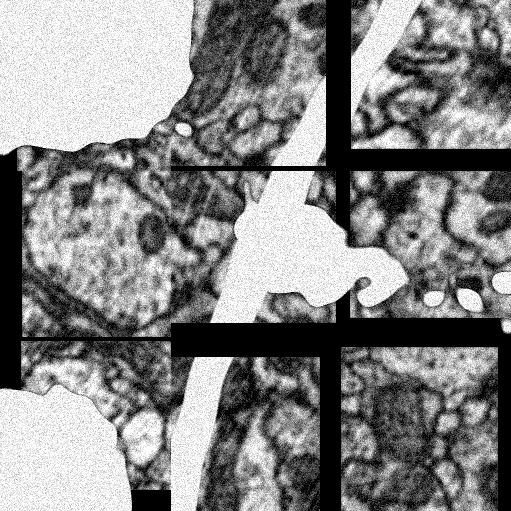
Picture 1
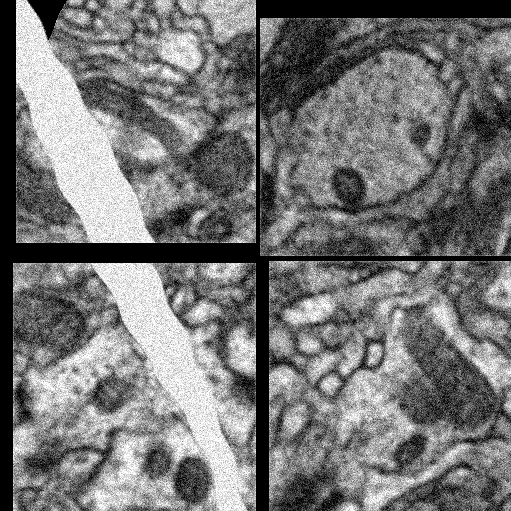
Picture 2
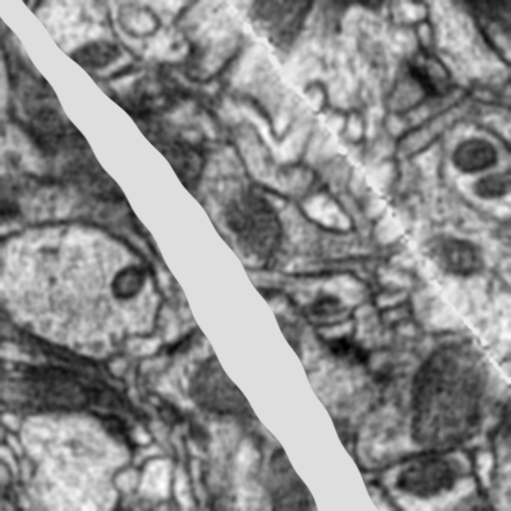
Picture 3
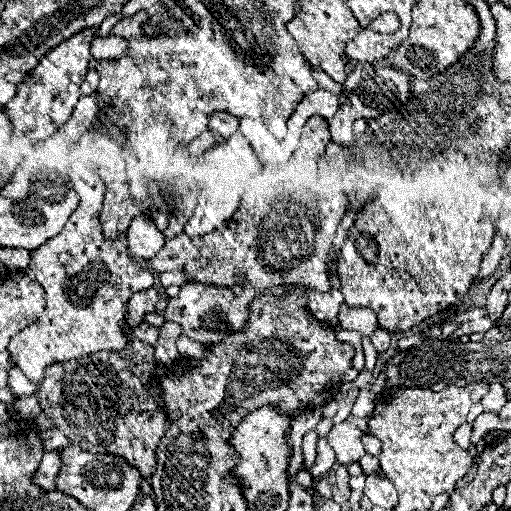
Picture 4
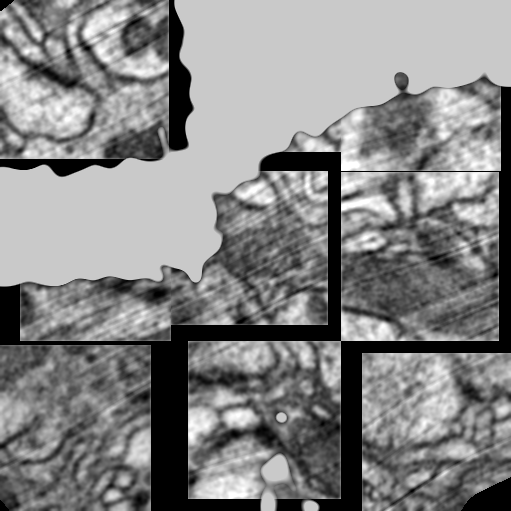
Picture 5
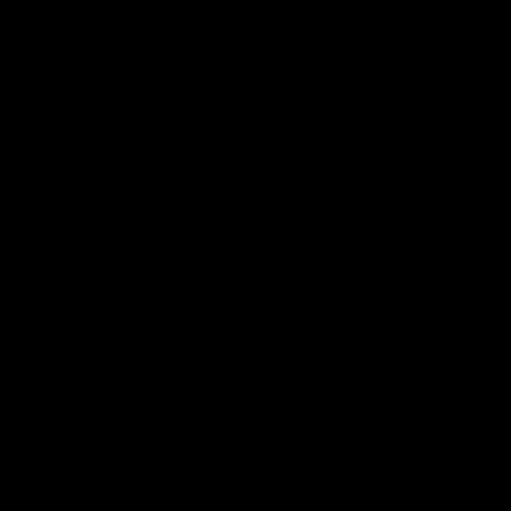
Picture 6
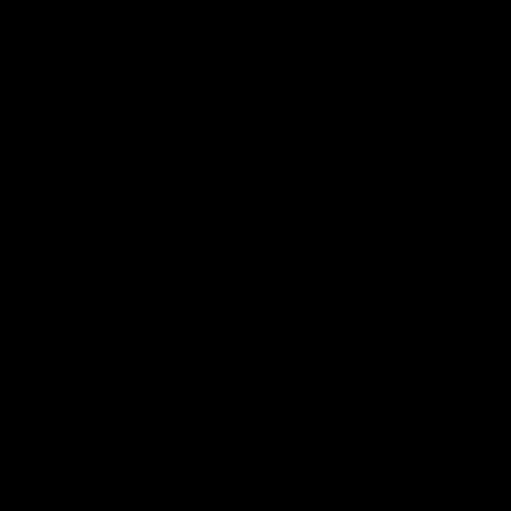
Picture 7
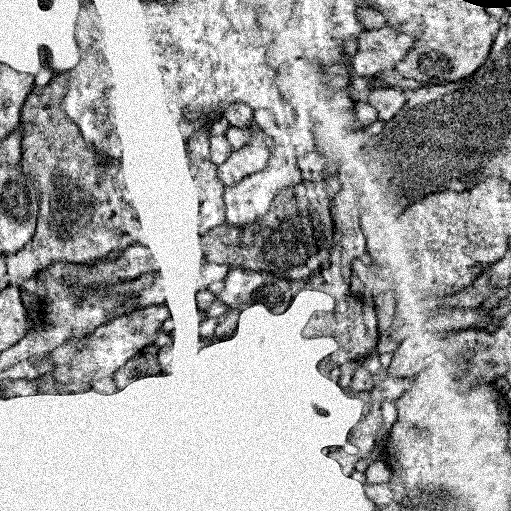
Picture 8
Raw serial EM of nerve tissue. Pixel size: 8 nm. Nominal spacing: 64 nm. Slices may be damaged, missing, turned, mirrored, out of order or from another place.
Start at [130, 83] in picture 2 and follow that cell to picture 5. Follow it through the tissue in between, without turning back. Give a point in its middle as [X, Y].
[42, 475]

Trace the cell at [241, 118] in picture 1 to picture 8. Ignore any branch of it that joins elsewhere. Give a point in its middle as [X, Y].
[238, 114]

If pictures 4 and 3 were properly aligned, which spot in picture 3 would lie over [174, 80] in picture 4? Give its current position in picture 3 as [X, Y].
[354, 46]

